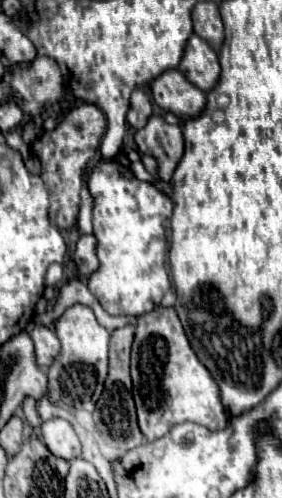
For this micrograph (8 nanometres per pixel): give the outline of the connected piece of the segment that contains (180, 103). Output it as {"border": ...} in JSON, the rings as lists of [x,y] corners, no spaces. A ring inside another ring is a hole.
{"border":[[[177,68],[165,70],[151,82],[153,100],[159,108],[177,114],[181,120],[195,118],[205,108],[205,92],[193,86]]]}

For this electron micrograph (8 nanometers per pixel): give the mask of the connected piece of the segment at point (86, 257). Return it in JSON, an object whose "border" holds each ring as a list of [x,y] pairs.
{"border":[[[81,236],[79,238],[79,244],[77,244],[77,252],[75,252],[75,260],[77,260],[77,266],[79,266],[79,272],[85,276],[89,276],[91,272],[97,270],[99,262],[97,262],[97,256],[95,256],[95,236]]]}

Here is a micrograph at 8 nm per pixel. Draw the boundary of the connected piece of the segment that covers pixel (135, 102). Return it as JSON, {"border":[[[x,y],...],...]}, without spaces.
{"border":[[[135,88],[135,90],[131,92],[131,98],[129,98],[127,122],[129,122],[135,130],[139,130],[139,128],[145,126],[145,122],[147,122],[147,118],[149,118],[151,114],[153,114],[153,108],[151,108],[149,96],[147,96],[143,90]]]}

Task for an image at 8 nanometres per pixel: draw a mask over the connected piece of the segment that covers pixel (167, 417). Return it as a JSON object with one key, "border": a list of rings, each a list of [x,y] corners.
{"border":[[[159,306],[139,318],[131,350],[131,376],[137,420],[147,442],[157,440],[159,436],[167,434],[169,428],[185,420],[205,424],[209,430],[225,430],[231,424],[229,414],[221,402],[219,386],[187,342],[185,330],[179,322],[175,308]]]}

